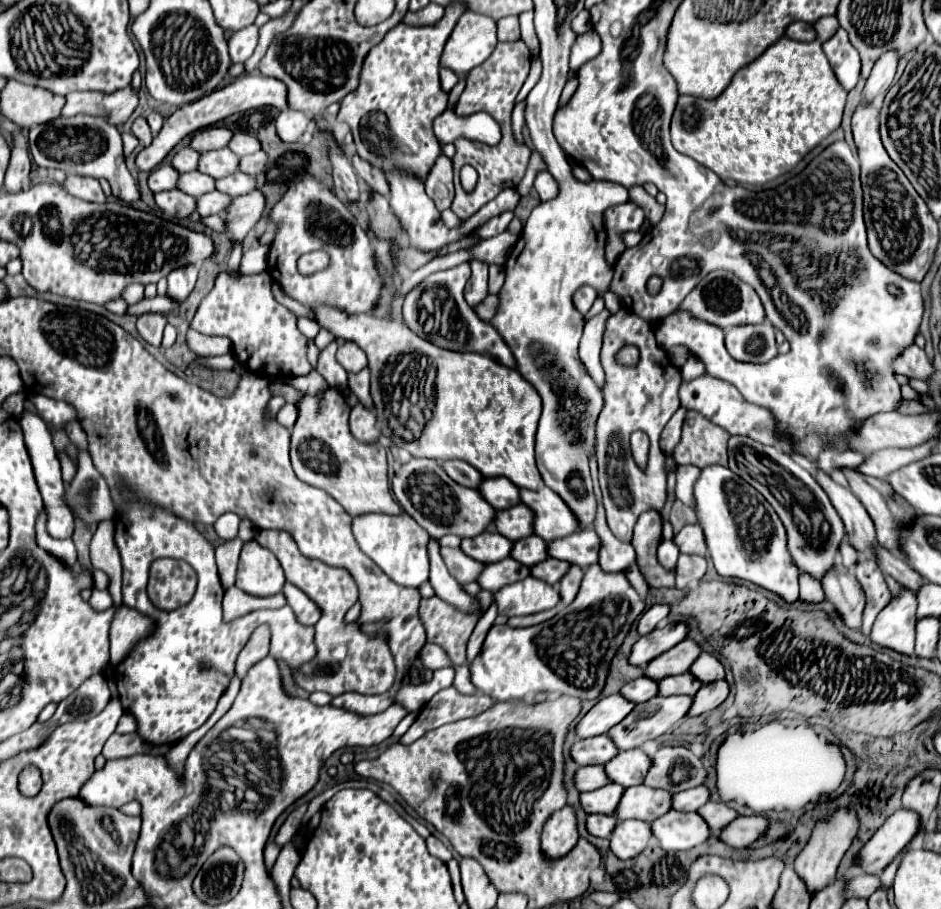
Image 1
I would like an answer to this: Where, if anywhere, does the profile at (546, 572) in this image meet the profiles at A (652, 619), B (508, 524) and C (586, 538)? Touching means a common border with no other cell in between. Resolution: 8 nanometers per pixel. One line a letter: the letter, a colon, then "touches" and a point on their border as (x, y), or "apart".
A: apart
B: apart
C: touches (560, 559)

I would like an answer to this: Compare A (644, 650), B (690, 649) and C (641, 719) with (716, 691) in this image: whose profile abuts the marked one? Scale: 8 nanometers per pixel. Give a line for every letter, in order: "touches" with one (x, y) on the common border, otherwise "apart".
A: apart
B: apart
C: touches (691, 706)

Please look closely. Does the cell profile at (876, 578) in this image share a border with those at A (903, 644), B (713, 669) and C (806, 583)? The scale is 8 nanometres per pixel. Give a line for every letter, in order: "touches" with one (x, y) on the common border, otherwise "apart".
A: touches (878, 612)
B: apart
C: apart

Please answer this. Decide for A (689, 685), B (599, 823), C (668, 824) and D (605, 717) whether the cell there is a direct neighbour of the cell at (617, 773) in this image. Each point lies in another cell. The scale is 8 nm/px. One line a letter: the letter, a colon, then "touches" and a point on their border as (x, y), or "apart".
A: apart
B: apart
C: apart
D: apart

